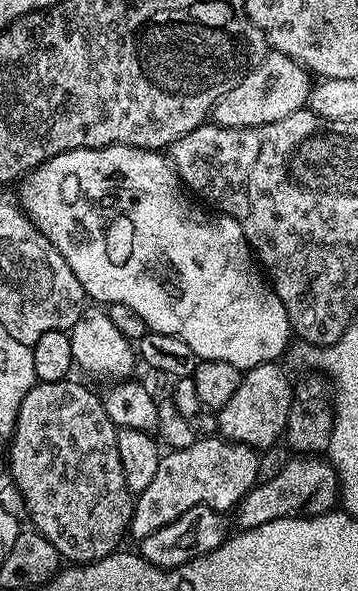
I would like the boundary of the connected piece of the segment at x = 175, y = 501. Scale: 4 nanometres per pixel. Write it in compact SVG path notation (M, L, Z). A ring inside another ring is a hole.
M199 437L193 445L176 451L168 450L160 458L153 482L135 499L129 535L135 541L157 533L169 521L177 521L181 513L194 507L212 507L230 512L257 483L260 452L253 447L233 443L222 437Z

